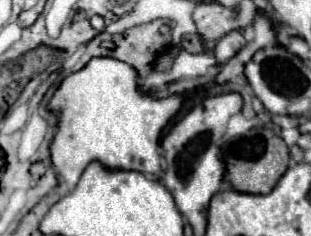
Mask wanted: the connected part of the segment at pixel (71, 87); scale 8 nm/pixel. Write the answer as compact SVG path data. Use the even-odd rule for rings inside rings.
M93 57L81 71L67 75L57 91L53 93L47 109L57 115L57 131L49 145L51 149L51 165L57 173L57 179L65 183L67 191L73 191L81 173L91 161L99 161L107 169L125 169L125 171L141 171L149 175L157 175L161 171L159 163L159 135L163 127L179 113L181 105L187 99L187 93L173 93L169 97L153 97L143 93L135 83L137 71L113 57Z

